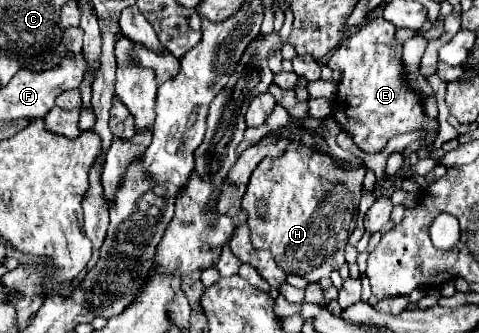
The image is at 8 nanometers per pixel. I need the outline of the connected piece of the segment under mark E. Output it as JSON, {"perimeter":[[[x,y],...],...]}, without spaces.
{"perimeter":[[[370,18],[356,34],[346,36],[340,46],[330,54],[328,66],[332,70],[338,70],[340,82],[338,92],[332,100],[332,118],[340,124],[344,132],[348,132],[354,140],[354,144],[364,152],[380,152],[386,142],[402,132],[410,130],[422,130],[424,128],[424,106],[422,96],[410,86],[410,82],[404,78],[406,66],[402,62],[402,44],[396,40],[396,26],[390,22],[384,22],[384,18]]]}

